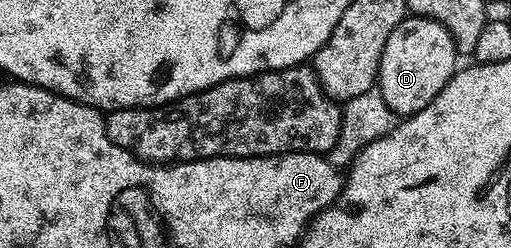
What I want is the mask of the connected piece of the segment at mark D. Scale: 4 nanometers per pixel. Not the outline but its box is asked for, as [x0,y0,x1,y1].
[376,16,459,116]

